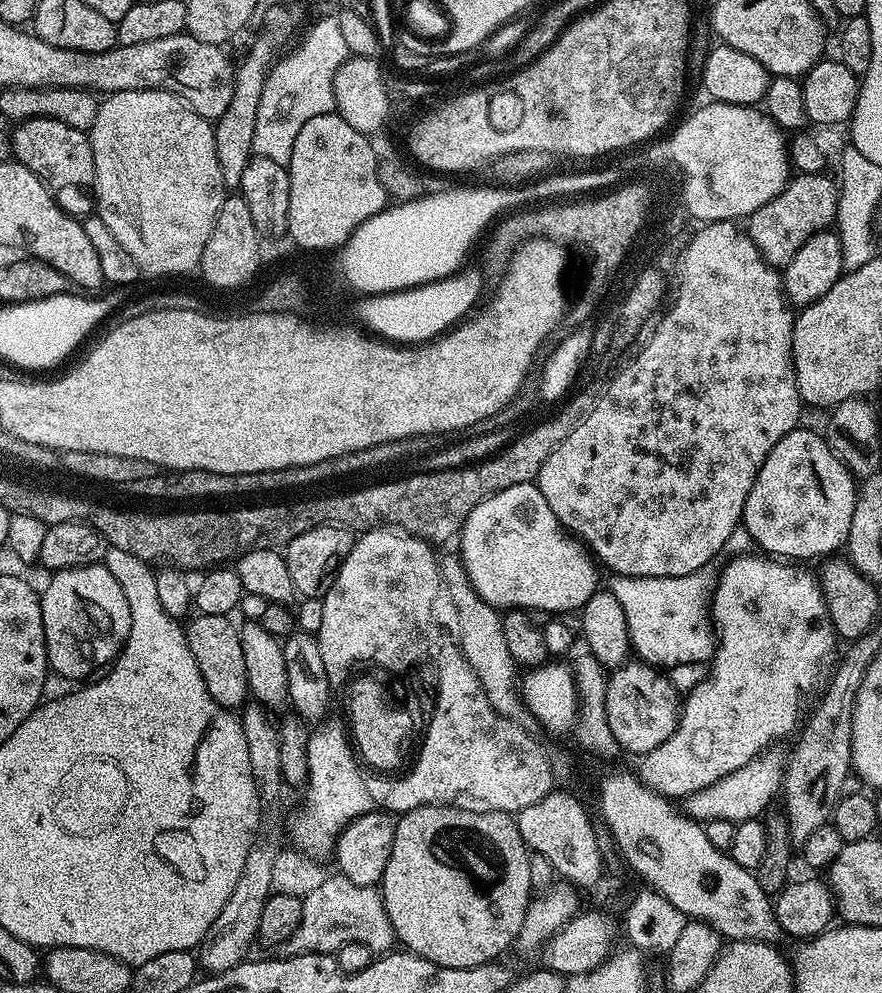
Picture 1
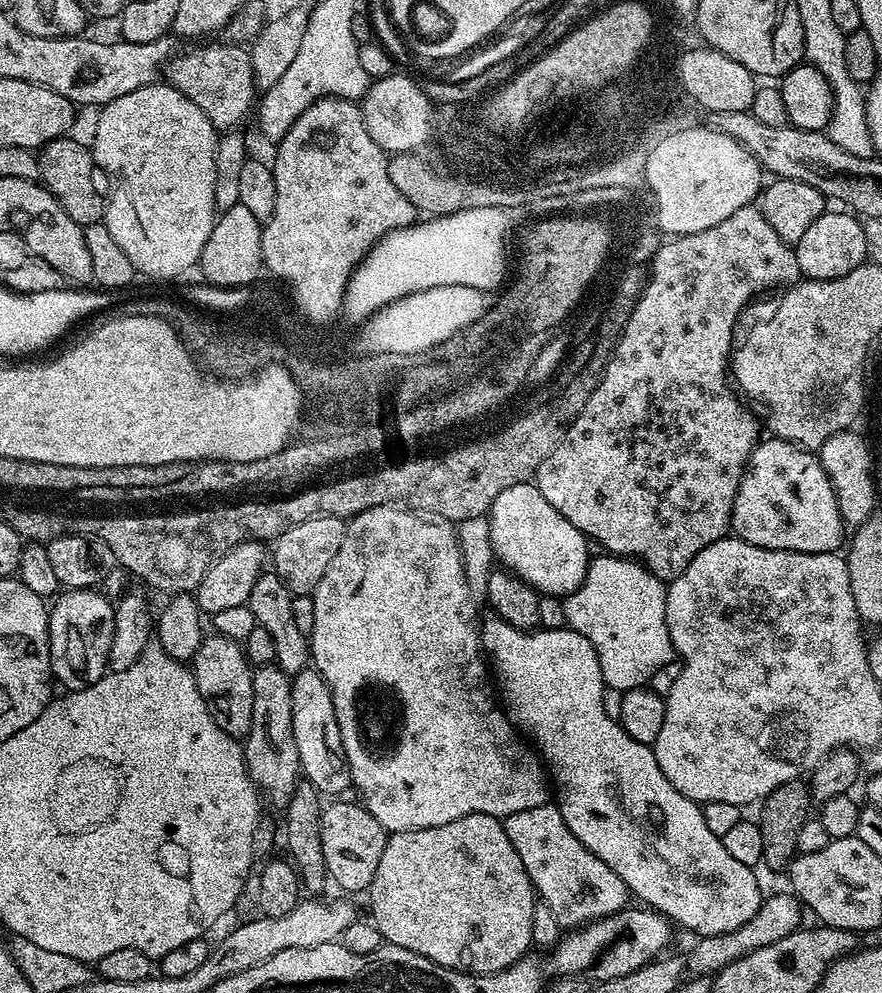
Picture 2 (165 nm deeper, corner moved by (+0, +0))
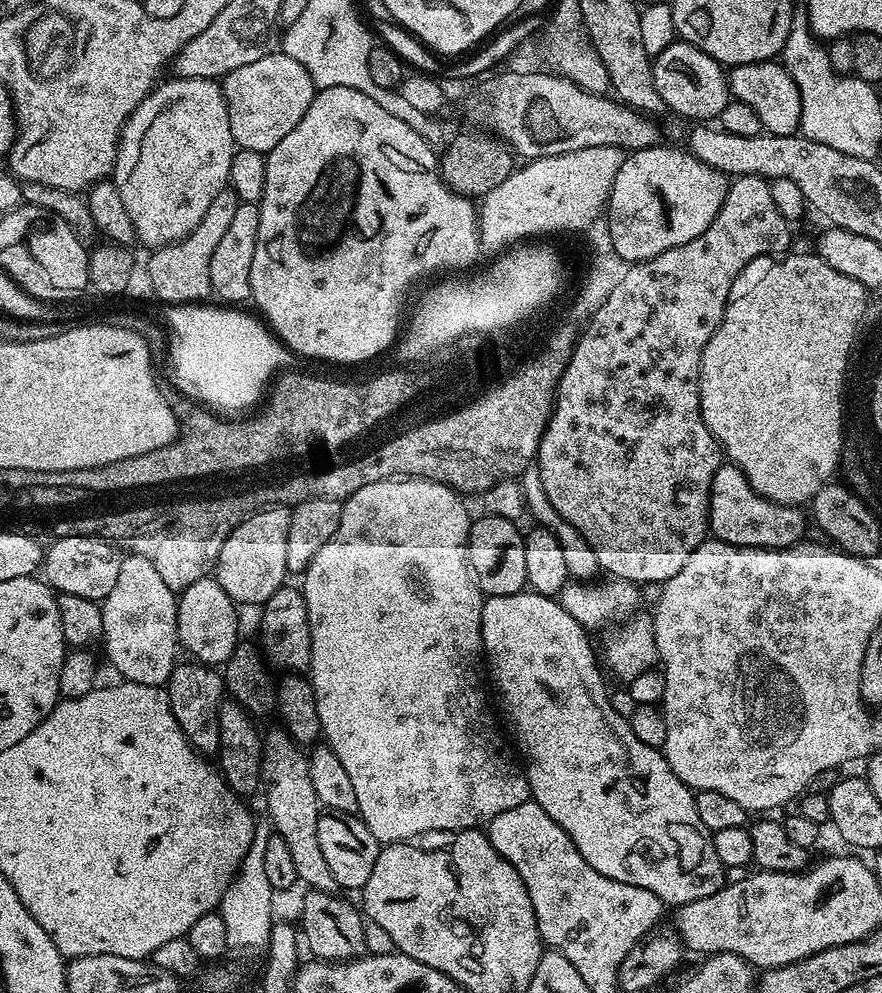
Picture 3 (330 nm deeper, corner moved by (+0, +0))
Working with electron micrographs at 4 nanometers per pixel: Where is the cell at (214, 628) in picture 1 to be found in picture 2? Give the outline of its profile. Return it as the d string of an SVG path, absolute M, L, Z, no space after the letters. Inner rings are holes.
M219 634L205 635L204 641L191 658L190 667L192 677L196 679L198 694L202 694L209 714L214 718L214 722L218 722L220 729L237 738L244 738L247 732L251 733L254 714L254 668L245 656L243 647L237 641Z

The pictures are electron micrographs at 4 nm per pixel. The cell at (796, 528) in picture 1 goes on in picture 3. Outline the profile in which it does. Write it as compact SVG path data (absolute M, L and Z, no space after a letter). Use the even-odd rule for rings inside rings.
M731 462L721 463L719 470L714 474L708 499L708 526L715 539L739 548L790 548L805 539L804 516L800 512L803 511L791 504L775 504L762 498L750 486L746 474L742 474L742 470Z

